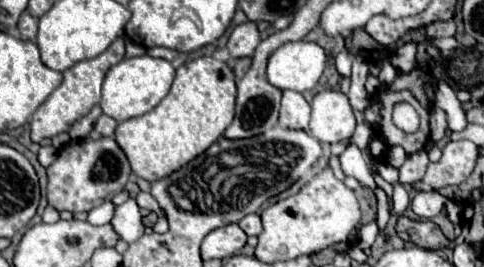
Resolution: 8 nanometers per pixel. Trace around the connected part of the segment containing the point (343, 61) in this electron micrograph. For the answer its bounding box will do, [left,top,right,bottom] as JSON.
[335,50,353,76]

